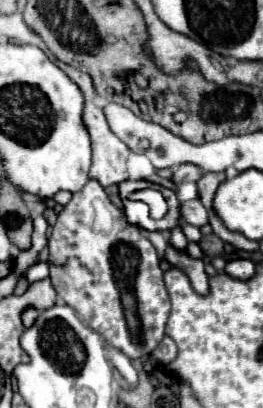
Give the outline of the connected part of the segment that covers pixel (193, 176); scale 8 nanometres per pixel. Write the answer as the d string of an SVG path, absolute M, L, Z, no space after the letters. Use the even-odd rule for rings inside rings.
M180 164L180 166L176 166L176 168L172 170L172 178L170 178L170 180L172 180L176 186L180 186L180 184L184 184L184 182L196 182L200 176L202 176L202 174L200 174L198 166Z

